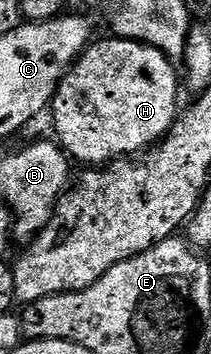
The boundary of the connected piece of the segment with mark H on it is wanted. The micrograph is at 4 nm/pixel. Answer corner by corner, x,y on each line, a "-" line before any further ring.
109,37
110,39
99,38
97,41
91,42
90,46
78,56
78,59
71,65
70,70
66,72
66,76
58,83
58,88
52,100
52,112
54,111
54,131
58,134
57,142
71,160
86,163
82,165
109,165
123,157
134,157
139,153
145,152
154,146
170,132
170,126
174,124
175,119
180,114
180,106
178,107
178,87
180,91
180,75
174,72
175,64
172,60
161,52
160,49
154,48
150,44
139,43
132,39
119,39
117,37

